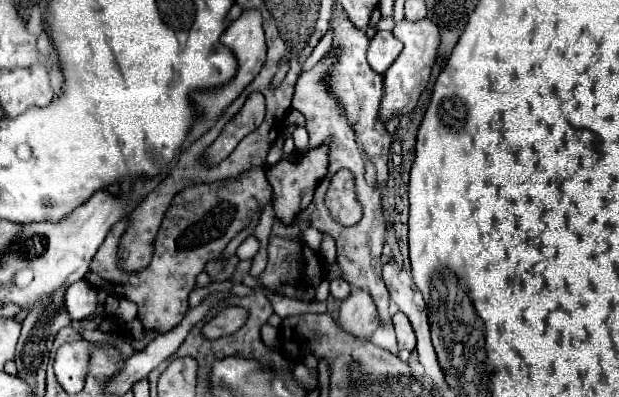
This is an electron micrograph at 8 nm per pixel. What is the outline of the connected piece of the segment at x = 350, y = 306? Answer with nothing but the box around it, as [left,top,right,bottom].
[339,289,381,339]

